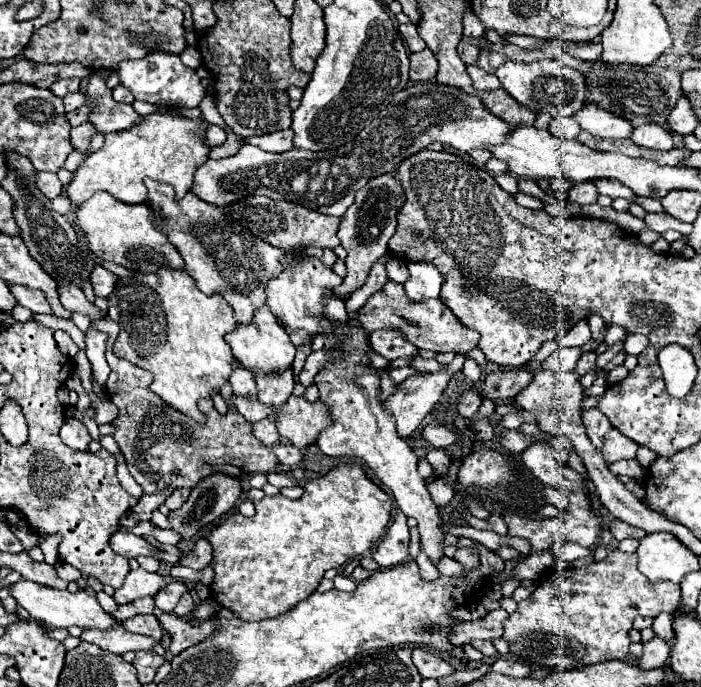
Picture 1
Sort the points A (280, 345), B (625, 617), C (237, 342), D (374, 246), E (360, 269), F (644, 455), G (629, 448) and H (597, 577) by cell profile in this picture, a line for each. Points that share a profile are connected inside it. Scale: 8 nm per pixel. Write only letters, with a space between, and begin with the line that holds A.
A C
B H
D E
F
G

